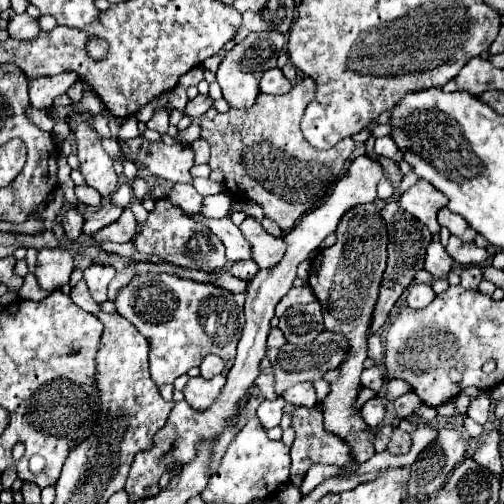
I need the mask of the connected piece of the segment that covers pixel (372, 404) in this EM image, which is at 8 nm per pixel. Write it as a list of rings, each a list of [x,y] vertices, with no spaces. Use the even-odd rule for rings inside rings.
[[[381,396],[371,398],[371,400],[361,408],[361,416],[363,416],[363,420],[365,420],[365,424],[367,424],[369,428],[377,428],[377,426],[383,422],[383,418],[385,418],[385,402],[383,402],[383,398],[381,398]]]

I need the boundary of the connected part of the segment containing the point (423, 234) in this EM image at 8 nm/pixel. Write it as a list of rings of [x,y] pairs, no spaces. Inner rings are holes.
[[[397,202],[391,206],[385,206],[381,210],[381,216],[383,216],[383,220],[387,224],[387,232],[389,232],[389,244],[387,244],[389,258],[387,258],[387,268],[383,272],[383,280],[381,280],[381,288],[379,288],[379,300],[377,300],[377,306],[373,308],[373,320],[369,326],[369,334],[375,334],[383,326],[389,310],[395,306],[395,302],[399,300],[403,290],[415,280],[415,274],[419,270],[423,270],[425,252],[427,252],[427,246],[431,244],[431,232],[427,230],[427,226],[421,224],[411,214],[403,212]]]

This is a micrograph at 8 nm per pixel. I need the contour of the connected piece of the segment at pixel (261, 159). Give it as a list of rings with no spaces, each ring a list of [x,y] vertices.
[[[305,76],[287,94],[281,94],[281,96],[259,94],[255,100],[255,106],[249,110],[231,108],[225,114],[217,114],[213,120],[209,120],[209,118],[199,120],[203,140],[207,140],[211,146],[209,166],[223,170],[225,186],[227,186],[229,194],[235,200],[251,200],[251,202],[259,204],[263,208],[265,216],[275,220],[283,232],[291,230],[303,214],[307,214],[309,210],[313,210],[319,204],[321,196],[325,196],[331,182],[335,182],[339,178],[341,170],[345,168],[345,162],[349,160],[349,156],[353,152],[351,138],[341,140],[337,146],[333,146],[327,152],[321,152],[307,144],[307,140],[301,134],[299,122],[301,122],[301,116],[303,116],[307,104],[313,100],[313,96],[315,96],[315,82],[309,76]]]

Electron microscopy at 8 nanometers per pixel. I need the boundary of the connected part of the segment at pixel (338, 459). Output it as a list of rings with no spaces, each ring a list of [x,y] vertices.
[[[295,408],[293,410],[293,420],[291,426],[295,430],[295,442],[290,449],[291,466],[290,466],[290,481],[293,484],[300,485],[306,475],[306,472],[313,464],[335,464],[335,466],[349,466],[349,462],[353,462],[351,458],[351,448],[349,444],[331,434],[329,430],[325,430],[323,426],[323,412],[315,408]]]

